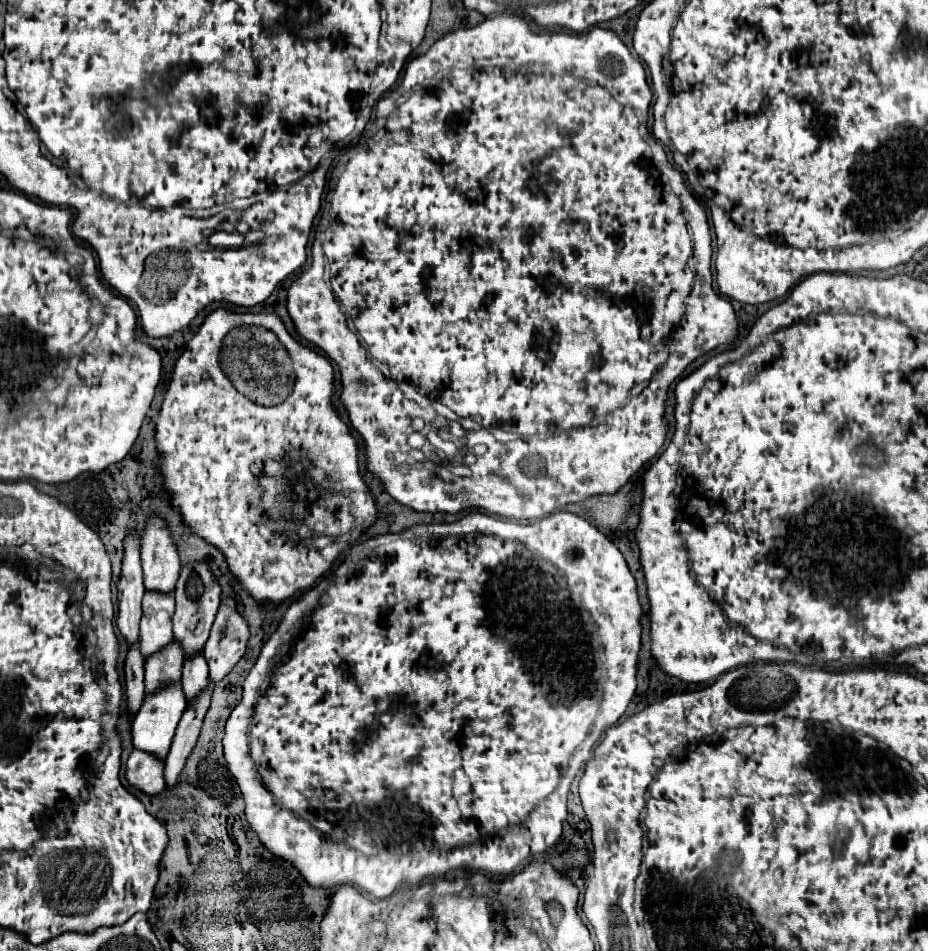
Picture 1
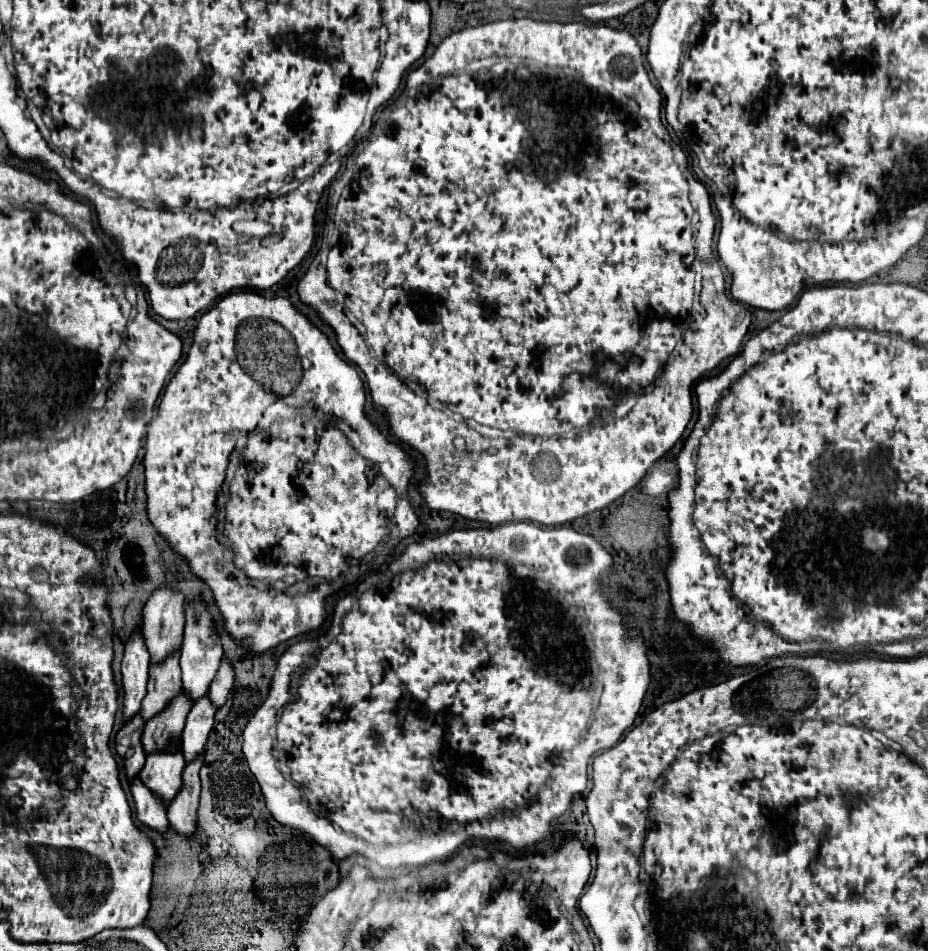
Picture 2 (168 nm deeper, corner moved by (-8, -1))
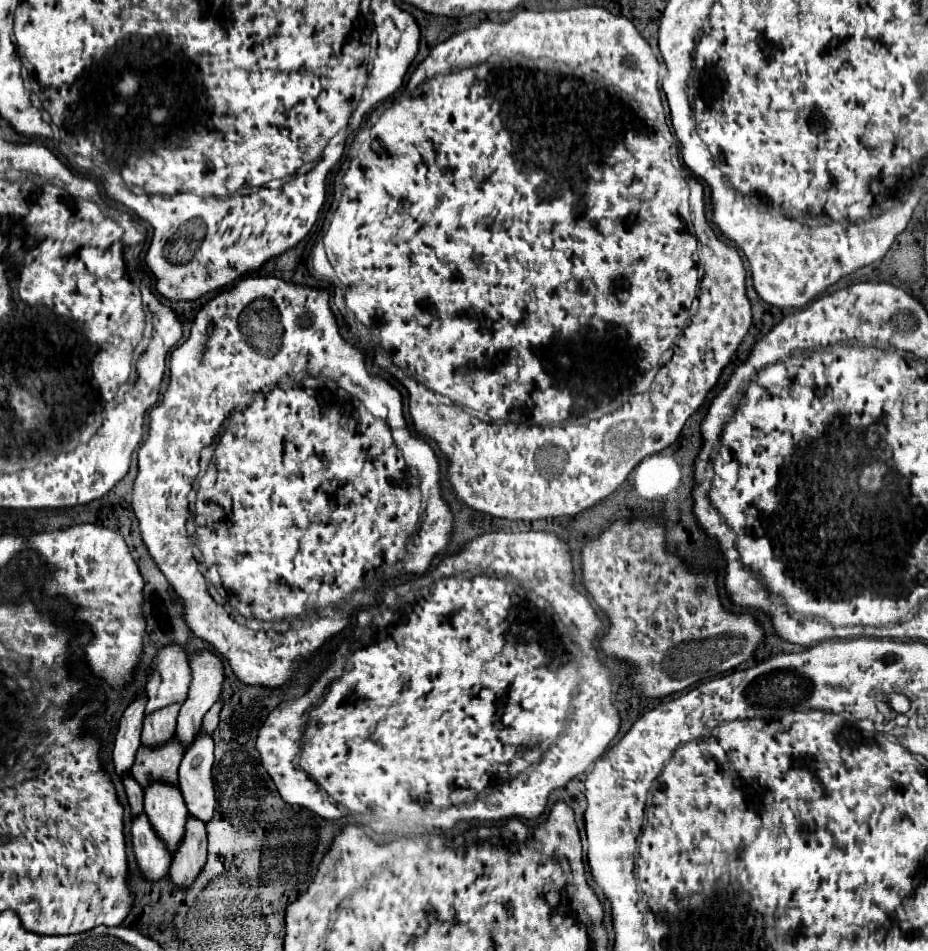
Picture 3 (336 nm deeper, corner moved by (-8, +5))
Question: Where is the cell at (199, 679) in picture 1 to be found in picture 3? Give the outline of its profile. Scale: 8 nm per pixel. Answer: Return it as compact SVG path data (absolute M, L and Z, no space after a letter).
M198 732L186 748L178 770L178 786L192 816L208 822L212 818L216 800L212 788L212 762L214 742L206 732Z

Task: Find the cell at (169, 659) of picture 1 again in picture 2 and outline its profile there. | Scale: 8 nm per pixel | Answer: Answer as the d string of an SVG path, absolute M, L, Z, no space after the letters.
M182 692L170 706L152 718L142 732L142 746L146 754L154 752L174 752L180 748L180 730L184 730L184 718L190 710L190 700Z

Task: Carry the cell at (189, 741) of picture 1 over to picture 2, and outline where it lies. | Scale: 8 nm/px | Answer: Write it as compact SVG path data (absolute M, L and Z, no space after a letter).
M200 758L196 762L190 762L184 768L184 784L178 796L170 802L168 808L168 822L174 826L172 830L184 838L192 838L196 832L196 816L198 816L198 798L200 798L200 770L202 762Z

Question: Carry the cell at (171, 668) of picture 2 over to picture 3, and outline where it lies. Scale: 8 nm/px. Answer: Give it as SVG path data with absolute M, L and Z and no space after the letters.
M180 702L164 706L152 714L144 716L144 730L142 730L142 742L150 748L164 744L176 730L176 716L180 710Z

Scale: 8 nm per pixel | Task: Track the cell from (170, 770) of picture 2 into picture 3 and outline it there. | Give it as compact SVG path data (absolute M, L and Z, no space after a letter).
M162 780L150 782L148 788L144 788L144 812L152 820L152 826L156 826L156 832L168 840L168 848L174 852L188 816L180 788Z

